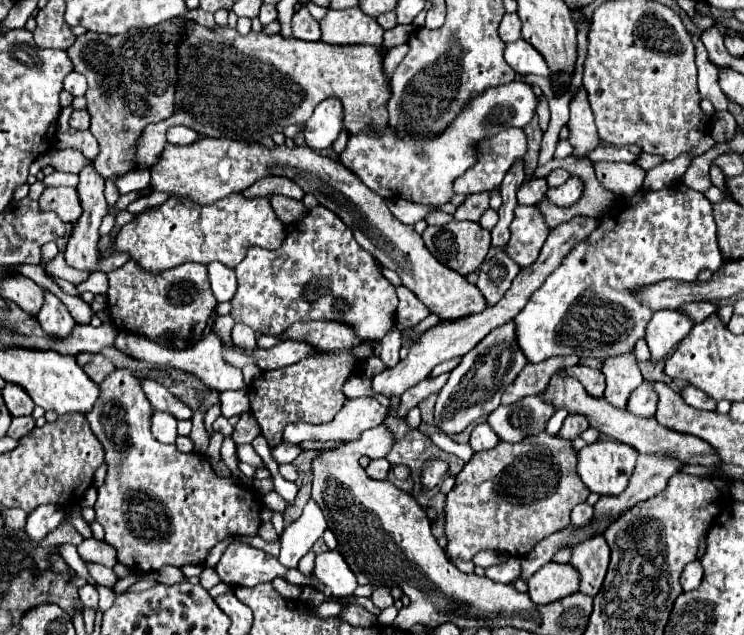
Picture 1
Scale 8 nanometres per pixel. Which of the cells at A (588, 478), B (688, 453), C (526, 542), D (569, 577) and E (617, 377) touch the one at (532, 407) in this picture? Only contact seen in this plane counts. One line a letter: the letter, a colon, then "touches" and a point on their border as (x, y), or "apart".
A: apart
B: touches (546, 401)
C: touches (523, 438)
D: apart
E: apart

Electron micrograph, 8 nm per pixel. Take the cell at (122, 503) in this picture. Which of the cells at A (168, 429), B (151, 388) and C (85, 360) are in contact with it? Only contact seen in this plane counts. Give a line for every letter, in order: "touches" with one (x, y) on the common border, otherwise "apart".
A: touches (155, 437)
B: touches (145, 395)
C: touches (107, 376)

